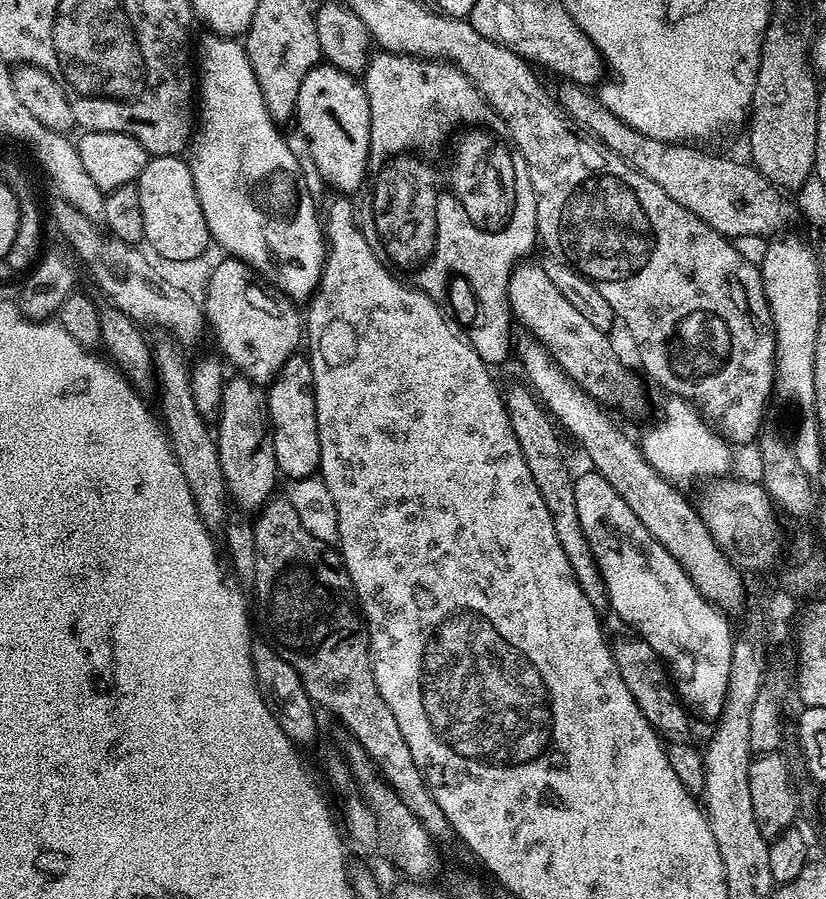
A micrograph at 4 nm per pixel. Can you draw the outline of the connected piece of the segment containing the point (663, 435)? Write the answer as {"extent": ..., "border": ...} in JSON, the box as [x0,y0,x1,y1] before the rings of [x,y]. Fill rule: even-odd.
{"extent":[642,398,732,482],"border":[[[668,398],[664,404],[664,417],[642,439],[642,451],[650,466],[669,482],[692,480],[707,472],[715,478],[723,477],[732,464],[731,450],[729,441],[715,431],[689,401],[679,398]]]}

